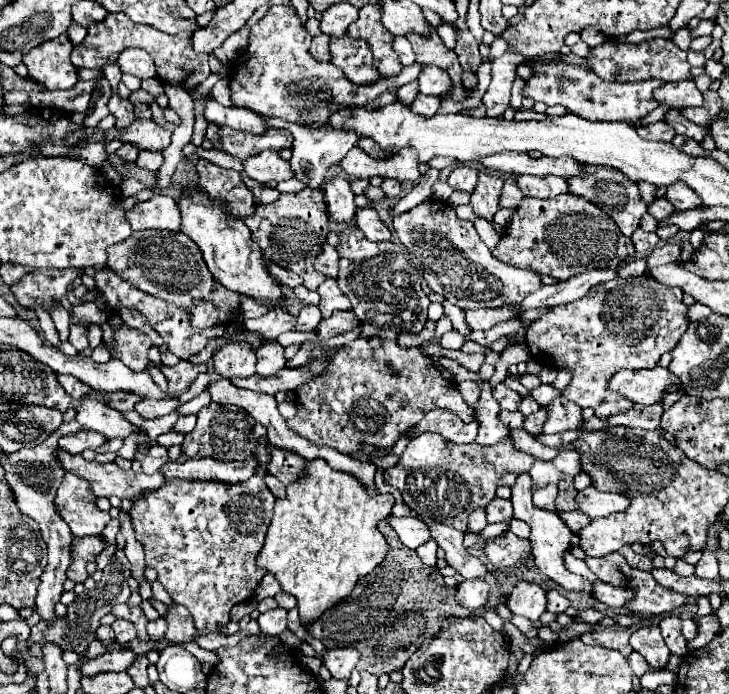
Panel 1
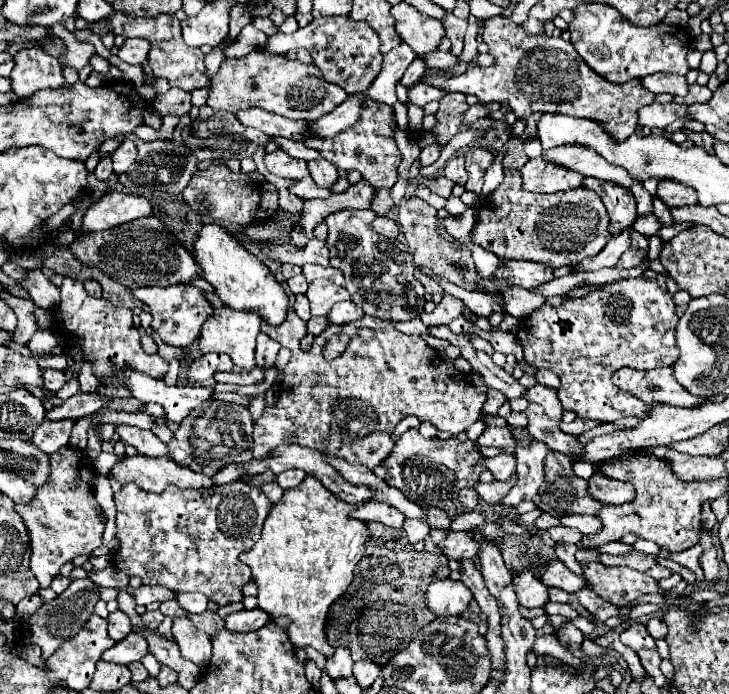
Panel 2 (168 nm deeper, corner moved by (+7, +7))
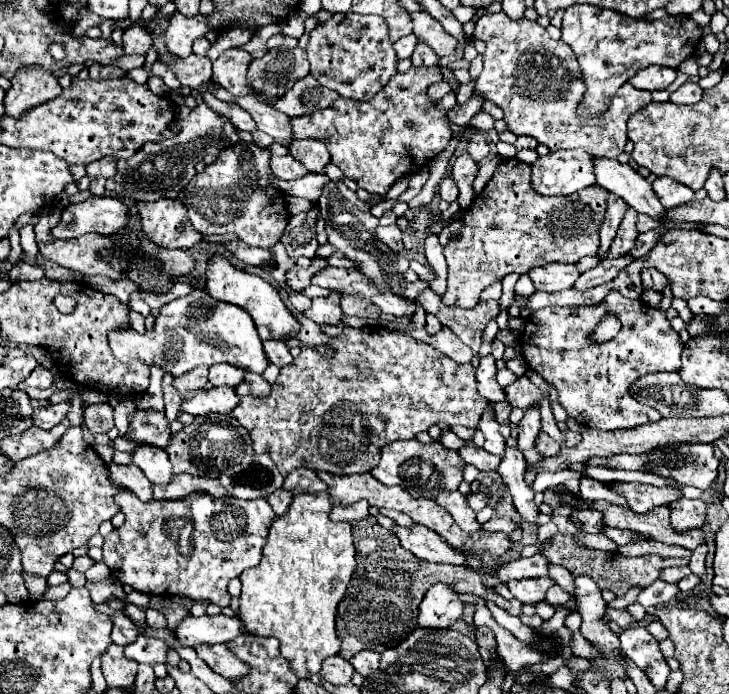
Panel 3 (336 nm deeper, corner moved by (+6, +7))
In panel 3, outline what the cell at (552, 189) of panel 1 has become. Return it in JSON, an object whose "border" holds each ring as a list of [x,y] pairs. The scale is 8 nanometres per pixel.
{"border":[[[584,150],[550,152],[532,164],[532,188],[544,196],[568,196],[586,186],[592,186],[596,184],[596,178],[592,176],[592,160],[594,156]]]}

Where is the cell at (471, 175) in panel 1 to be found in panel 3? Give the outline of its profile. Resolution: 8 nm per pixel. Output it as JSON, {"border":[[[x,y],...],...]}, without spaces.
{"border":[[[468,154],[458,156],[452,164],[452,180],[460,188],[458,200],[460,200],[460,206],[464,206],[464,208],[468,208],[476,196],[472,190],[472,182],[476,178],[476,172],[478,172],[478,164]]]}

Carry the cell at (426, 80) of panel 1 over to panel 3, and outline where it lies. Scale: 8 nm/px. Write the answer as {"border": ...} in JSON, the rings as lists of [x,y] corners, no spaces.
{"border":[[[504,12],[484,14],[476,22],[474,38],[486,42],[484,68],[476,80],[476,90],[504,110],[508,130],[514,134],[534,136],[552,152],[560,148],[582,148],[592,156],[618,158],[628,142],[626,120],[652,102],[650,92],[624,84],[612,98],[610,108],[600,116],[582,118],[578,106],[584,98],[586,84],[578,60],[562,40],[552,40],[546,28],[526,18],[512,20]]]}

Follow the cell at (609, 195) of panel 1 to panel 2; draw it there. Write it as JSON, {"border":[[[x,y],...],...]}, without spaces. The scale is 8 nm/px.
{"border":[[[585,178],[583,186],[589,190],[595,190],[601,196],[601,200],[607,208],[607,214],[609,214],[609,234],[611,236],[617,236],[623,228],[627,228],[635,222],[635,218],[637,218],[635,200],[629,190],[625,190],[617,184],[605,182],[605,180],[597,180],[597,178]]]}

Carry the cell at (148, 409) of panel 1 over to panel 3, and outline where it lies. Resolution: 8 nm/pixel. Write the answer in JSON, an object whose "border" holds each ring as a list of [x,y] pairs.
{"border":[[[92,404],[84,412],[84,424],[92,434],[110,432],[114,428],[114,408],[110,404]]]}

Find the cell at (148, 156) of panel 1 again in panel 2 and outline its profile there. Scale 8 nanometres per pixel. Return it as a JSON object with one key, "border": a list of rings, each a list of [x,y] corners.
{"border":[[[125,140],[113,154],[111,154],[111,160],[113,160],[113,172],[115,174],[121,174],[125,172],[137,158],[137,148],[133,144],[133,140]]]}

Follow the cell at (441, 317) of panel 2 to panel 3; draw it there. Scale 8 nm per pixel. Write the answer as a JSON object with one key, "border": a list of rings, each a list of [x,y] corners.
{"border":[[[516,158],[502,160],[494,170],[492,180],[480,194],[476,194],[474,202],[470,204],[462,220],[462,228],[454,238],[448,238],[448,244],[444,246],[444,256],[448,260],[448,288],[442,296],[442,302],[446,306],[472,308],[478,304],[480,292],[486,286],[502,280],[506,274],[524,274],[528,268],[550,262],[576,264],[584,256],[596,256],[600,248],[598,230],[606,214],[606,196],[608,192],[604,192],[604,188],[598,184],[574,192],[572,196],[540,196],[530,188],[530,164],[518,162]]]}

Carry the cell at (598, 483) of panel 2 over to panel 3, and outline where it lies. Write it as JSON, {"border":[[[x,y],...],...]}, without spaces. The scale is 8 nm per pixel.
{"border":[[[610,482],[608,488],[622,496],[634,512],[648,512],[654,506],[668,506],[672,500],[682,498],[682,492],[676,488],[656,488],[638,482]]]}

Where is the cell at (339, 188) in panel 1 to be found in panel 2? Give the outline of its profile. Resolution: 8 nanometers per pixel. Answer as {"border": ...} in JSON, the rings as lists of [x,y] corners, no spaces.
{"border":[[[317,158],[317,160],[309,160],[307,166],[309,166],[311,178],[317,182],[317,186],[329,188],[331,184],[335,184],[335,180],[337,180],[335,164],[331,164],[331,162],[323,160],[323,158]]]}

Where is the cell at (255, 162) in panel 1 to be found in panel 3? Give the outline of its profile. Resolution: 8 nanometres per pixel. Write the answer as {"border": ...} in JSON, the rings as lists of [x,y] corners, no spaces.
{"border":[[[290,154],[286,156],[272,156],[270,158],[270,170],[274,172],[274,176],[278,176],[280,180],[296,180],[302,178],[304,174],[308,174],[308,170],[304,168],[304,164],[300,164],[296,158],[292,158]]]}

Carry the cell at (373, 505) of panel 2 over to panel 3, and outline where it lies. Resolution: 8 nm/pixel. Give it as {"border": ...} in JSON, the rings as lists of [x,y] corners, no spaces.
{"border":[[[358,500],[354,504],[348,504],[348,506],[334,506],[332,512],[330,512],[330,520],[332,522],[352,522],[352,520],[364,520],[368,516],[368,502],[366,500]]]}

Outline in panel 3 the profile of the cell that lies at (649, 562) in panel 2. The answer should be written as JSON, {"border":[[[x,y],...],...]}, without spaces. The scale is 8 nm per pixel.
{"border":[[[566,508],[554,510],[554,522],[558,526],[558,534],[552,538],[552,542],[542,552],[548,556],[548,560],[552,564],[560,564],[560,566],[568,568],[574,576],[592,578],[598,584],[600,590],[608,588],[618,598],[624,596],[630,586],[642,586],[642,588],[650,586],[660,576],[660,572],[668,566],[686,566],[688,564],[688,558],[662,558],[662,556],[656,556],[656,554],[628,558],[628,556],[622,556],[618,552],[610,554],[610,552],[602,552],[602,550],[590,550],[590,548],[572,540],[572,536],[576,534],[576,528],[568,522],[568,516],[570,516],[570,512],[566,512]]]}

